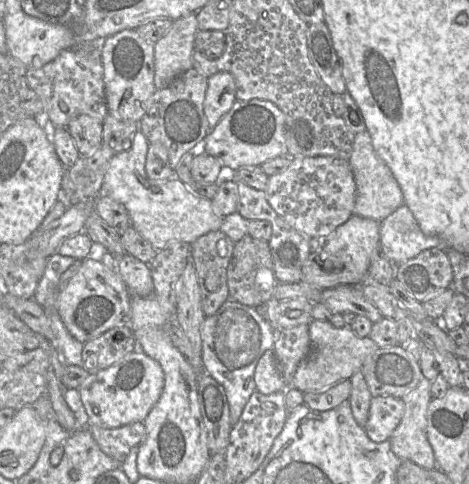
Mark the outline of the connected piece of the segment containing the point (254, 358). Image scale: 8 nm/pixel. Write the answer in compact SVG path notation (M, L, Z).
M228 299L216 313L205 316L201 325L202 362L204 370L219 383L226 394L230 411L231 426L236 424L252 393L256 391L254 372L261 356L271 351L275 343L276 329L255 308Z

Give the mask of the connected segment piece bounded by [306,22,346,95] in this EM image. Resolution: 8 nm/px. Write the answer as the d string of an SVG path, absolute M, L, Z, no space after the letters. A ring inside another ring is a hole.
M323 22L308 25L307 50L315 71L333 94L343 95L346 85L330 31Z

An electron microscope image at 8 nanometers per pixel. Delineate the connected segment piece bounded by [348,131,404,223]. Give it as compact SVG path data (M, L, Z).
M367 131L357 133L348 160L356 185L356 200L353 214L373 219L380 223L397 208L404 205L403 192L389 167L376 153Z

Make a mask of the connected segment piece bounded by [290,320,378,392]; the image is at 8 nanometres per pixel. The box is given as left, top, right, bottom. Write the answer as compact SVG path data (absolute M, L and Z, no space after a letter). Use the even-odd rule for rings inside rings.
M311 320L308 327L313 350L298 366L290 385L301 392L322 392L338 382L350 380L378 348L370 337L358 337L348 326L336 328L329 321Z

